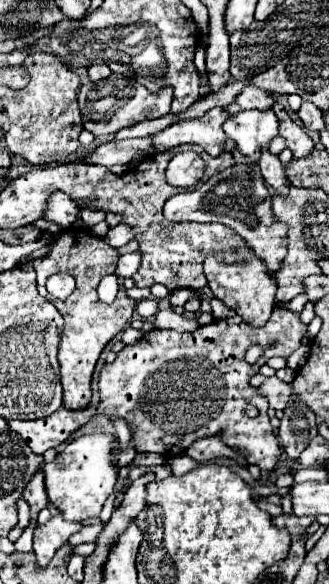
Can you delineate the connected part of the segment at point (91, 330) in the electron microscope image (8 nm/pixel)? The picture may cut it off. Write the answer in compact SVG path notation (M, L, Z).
M68 228L68 230L60 232L58 236L54 236L52 244L48 246L46 256L32 260L32 266L38 274L38 290L42 294L46 292L44 284L46 284L50 274L68 272L76 278L74 294L70 294L66 300L56 300L56 298L50 300L58 308L58 312L64 316L64 330L62 330L60 350L58 350L58 360L62 366L64 406L70 410L78 410L78 408L88 406L88 402L90 402L90 380L92 380L92 372L94 372L94 366L98 362L98 356L104 350L104 346L120 330L124 330L124 326L130 322L134 308L136 308L136 300L126 296L126 288L122 286L122 278L118 278L120 290L118 290L118 296L112 304L100 302L100 298L96 294L98 282L106 274L114 274L118 258L120 258L118 250L112 248L110 244L106 244L104 238L94 236L88 230Z

